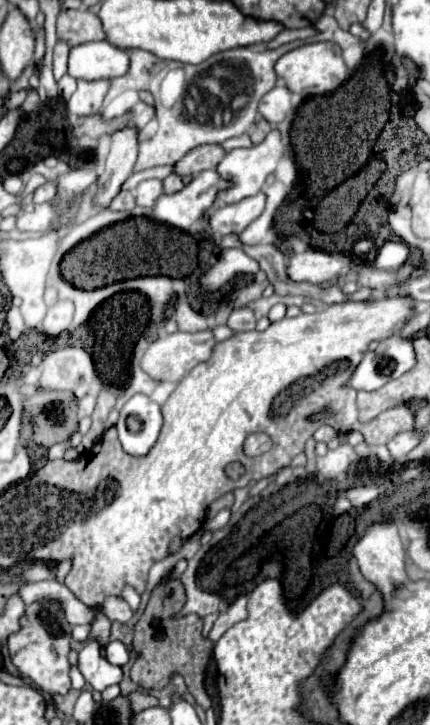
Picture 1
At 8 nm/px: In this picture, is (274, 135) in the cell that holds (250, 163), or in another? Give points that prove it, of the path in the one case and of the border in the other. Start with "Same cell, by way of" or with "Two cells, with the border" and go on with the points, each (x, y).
Same cell, by way of (270, 156)

